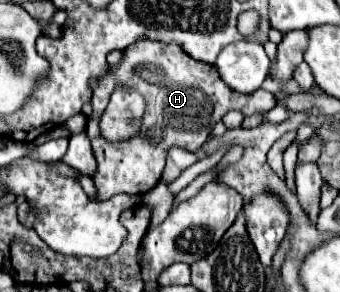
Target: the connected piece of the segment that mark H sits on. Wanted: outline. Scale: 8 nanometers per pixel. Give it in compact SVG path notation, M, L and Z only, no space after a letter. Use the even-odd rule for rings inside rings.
M141 40L131 44L123 52L123 60L113 66L113 70L99 80L93 92L93 114L87 120L87 136L97 158L97 174L93 182L97 186L97 196L109 200L115 194L147 194L157 186L161 172L165 168L165 158L169 148L185 148L197 152L211 134L211 128L229 110L241 110L245 116L253 112L267 112L277 102L271 92L257 90L249 96L233 92L219 76L215 66L193 60L177 44L165 44L157 40ZM117 84L127 84L139 90L147 100L147 112L143 116L141 132L123 144L107 142L99 132L99 118L109 104L109 96Z

